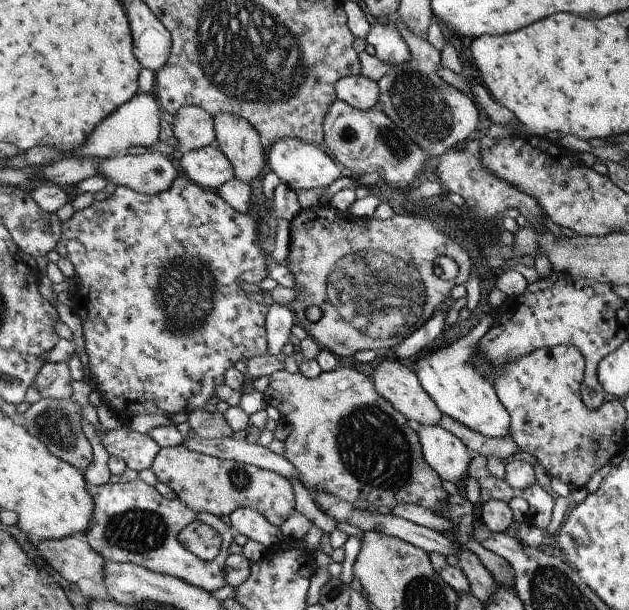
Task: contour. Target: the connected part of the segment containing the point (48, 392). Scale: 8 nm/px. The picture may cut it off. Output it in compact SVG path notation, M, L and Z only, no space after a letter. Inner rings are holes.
M46 363L34 382L43 399L70 399L72 378L67 363Z

